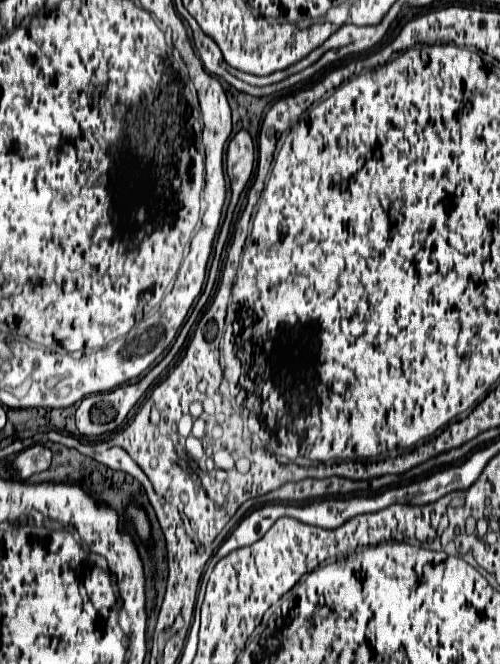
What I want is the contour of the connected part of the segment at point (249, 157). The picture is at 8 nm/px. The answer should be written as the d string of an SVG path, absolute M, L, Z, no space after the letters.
M239 130L227 148L227 176L231 182L233 200L239 198L241 190L249 182L255 162L255 144L247 130Z

